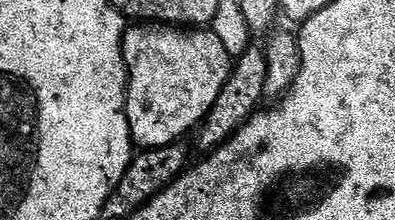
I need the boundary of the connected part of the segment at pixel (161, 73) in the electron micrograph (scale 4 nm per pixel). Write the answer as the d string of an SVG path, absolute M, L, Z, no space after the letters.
M155 21L132 25L124 33L124 63L128 67L128 96L126 117L132 142L137 148L165 147L183 140L188 130L203 120L215 103L218 93L228 80L234 66L233 56L226 53L226 45L212 29L185 29L180 25L165 25Z

